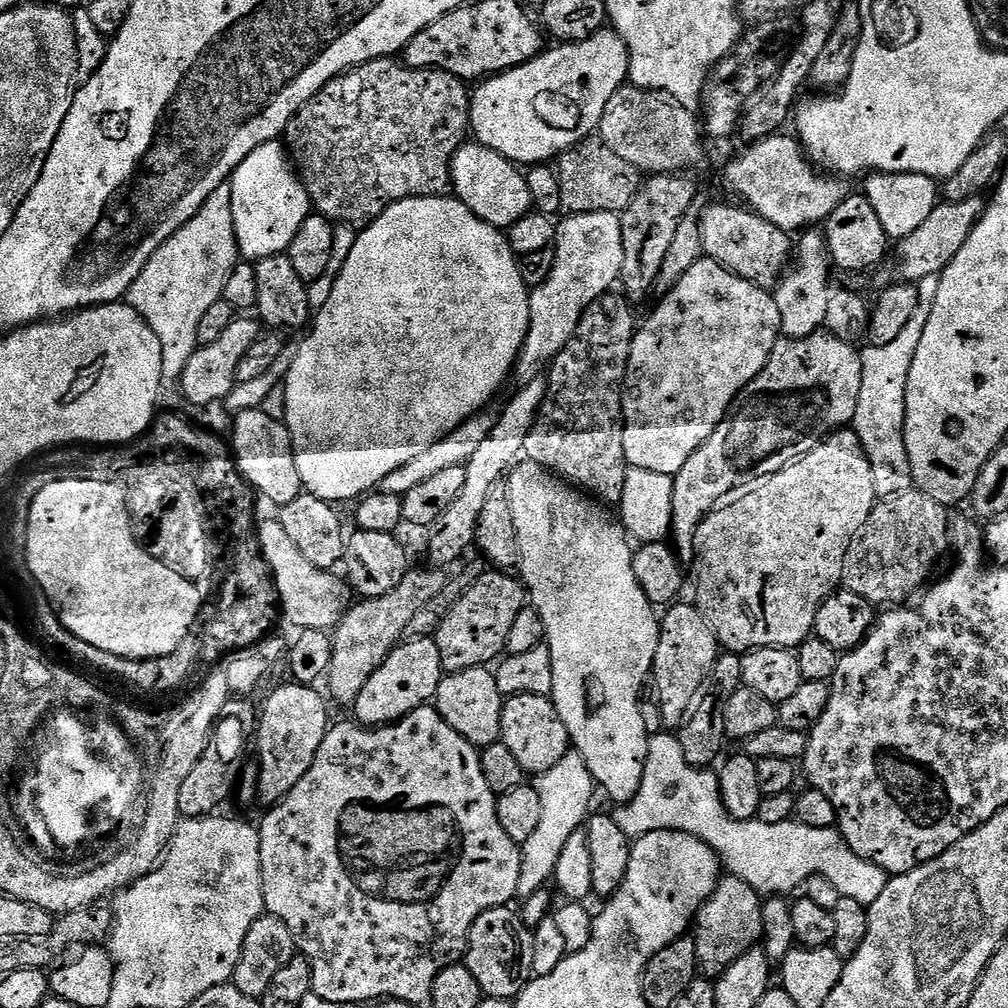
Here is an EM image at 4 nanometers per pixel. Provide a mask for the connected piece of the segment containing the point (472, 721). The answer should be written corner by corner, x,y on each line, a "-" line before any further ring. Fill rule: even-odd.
487,667
471,668
461,672
449,672
441,680
434,697
434,707
462,738
466,738
477,750
500,743
502,710
506,697
498,690
495,675

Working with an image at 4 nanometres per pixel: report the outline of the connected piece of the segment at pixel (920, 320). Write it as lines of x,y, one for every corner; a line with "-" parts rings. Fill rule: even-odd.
927,276
918,281
918,310
914,310
910,322
898,333
894,342
886,346
860,348
862,390
858,390
858,410
854,410
850,428
858,434
858,442
862,442
862,450
868,455
877,497
902,494
902,490
913,487
910,454
906,454
904,441
906,378
910,378
910,362
914,362
918,342
922,342
922,330
926,330
930,310
934,310
934,298
938,298
939,285
939,276

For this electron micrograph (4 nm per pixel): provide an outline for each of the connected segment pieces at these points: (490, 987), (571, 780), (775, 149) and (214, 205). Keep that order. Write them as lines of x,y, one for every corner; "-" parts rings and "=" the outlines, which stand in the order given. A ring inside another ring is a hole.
515,907
491,908
478,914
478,922
468,935
468,951
463,963
478,981
478,986
489,1000
515,1001
521,990
533,979
532,937
533,929
524,924
=
575,750
568,751
566,758
561,758
552,769
535,777
534,786
538,790
538,798
542,800
542,818
539,819
534,834
530,834
530,838
526,838
526,842
522,845
520,877
516,891
517,897
520,898
533,896
538,889
545,887
555,877
562,846
566,846
570,834
579,832
585,827
593,811
594,781
586,762
582,762
582,754
578,754
=
784,135
767,136
764,140
749,143
741,156
729,162
724,180
745,200
741,201
751,211
766,218
766,222
774,222
774,226
782,231
796,234
809,226
823,225
850,195
850,188
847,179
817,167
795,135
=
231,183
218,186
210,198
146,262
142,274
134,278
126,302
154,330
162,342
162,374
164,380
179,381
186,370
186,362
198,347
198,326
206,310
222,299
226,278
241,259
234,234

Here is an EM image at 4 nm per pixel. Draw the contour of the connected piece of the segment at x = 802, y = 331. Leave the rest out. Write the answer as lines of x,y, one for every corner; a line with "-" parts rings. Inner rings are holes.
808,230
800,238
794,267
777,283
774,289
783,335
794,340
806,338
824,328
826,306
830,295
830,287
828,288
830,257
828,245
825,244
823,235
819,231
-
795,264
796,269
794,269

